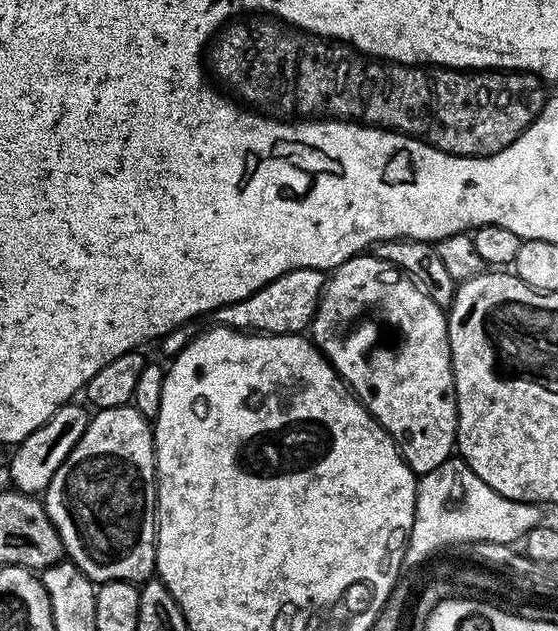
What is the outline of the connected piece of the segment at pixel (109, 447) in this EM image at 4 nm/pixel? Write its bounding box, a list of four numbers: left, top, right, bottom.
[45,405,157,583]

